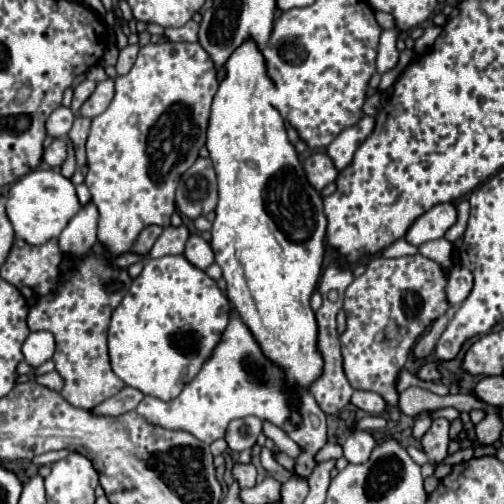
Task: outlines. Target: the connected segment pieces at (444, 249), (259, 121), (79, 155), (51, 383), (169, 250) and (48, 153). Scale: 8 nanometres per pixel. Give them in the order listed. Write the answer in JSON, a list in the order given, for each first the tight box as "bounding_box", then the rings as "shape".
[{"bounding_box":[418,238,452,272],"shape":[[[438,238],[438,240],[432,240],[432,242],[426,242],[418,248],[418,252],[438,264],[442,264],[442,268],[448,272],[452,268],[452,260],[450,260],[450,254],[452,254],[452,244],[446,240],[446,238]]]},{"bounding_box":[206,40,326,388],"shape":[[[248,40],[226,62],[226,80],[218,86],[212,102],[206,148],[218,174],[220,200],[214,211],[210,244],[216,254],[216,264],[224,270],[222,276],[228,284],[228,300],[252,330],[262,352],[286,372],[288,386],[308,388],[322,375],[322,356],[316,348],[318,326],[310,308],[310,296],[322,270],[326,216],[322,210],[322,196],[308,184],[298,154],[286,138],[280,112],[264,94],[274,94],[274,84],[266,74],[264,56],[256,44]]]},{"bounding_box":[70,116,92,168],"shape":[[[78,116],[74,120],[74,126],[70,130],[70,138],[74,142],[74,148],[76,148],[76,160],[78,160],[78,168],[86,164],[86,152],[84,152],[84,146],[86,146],[86,138],[88,138],[88,132],[90,132],[90,124],[92,120],[90,118],[82,118]]]},{"bounding_box":[34,372,64,392],"shape":[[[50,372],[50,374],[44,374],[44,376],[38,376],[38,378],[34,378],[38,384],[42,384],[42,386],[46,386],[46,388],[50,388],[50,390],[56,390],[56,392],[60,392],[62,390],[62,386],[64,386],[64,380],[60,378],[60,374],[58,372]]]},{"bounding_box":[148,224,190,258],"shape":[[[184,224],[164,228],[162,236],[152,246],[148,258],[160,258],[160,256],[168,256],[168,254],[182,254],[188,236],[190,236],[190,230]]]},{"bounding_box":[44,138,66,168],"shape":[[[56,138],[46,150],[44,150],[44,162],[52,168],[60,168],[66,160],[66,142],[64,138]]]}]

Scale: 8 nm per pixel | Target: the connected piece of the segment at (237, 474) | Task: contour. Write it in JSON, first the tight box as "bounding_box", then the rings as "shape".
{"bounding_box":[232,464,256,488],"shape":[[[234,464],[232,474],[240,482],[242,488],[256,486],[256,468],[252,464]]]}

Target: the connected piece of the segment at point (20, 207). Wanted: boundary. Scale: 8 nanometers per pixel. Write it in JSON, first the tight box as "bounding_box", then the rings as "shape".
{"bounding_box":[6,170,80,244],"shape":[[[32,170],[22,176],[8,192],[6,214],[14,226],[16,238],[22,238],[28,244],[44,244],[50,238],[58,238],[66,228],[70,218],[80,210],[80,202],[74,190],[74,184],[64,178],[58,170]]]}

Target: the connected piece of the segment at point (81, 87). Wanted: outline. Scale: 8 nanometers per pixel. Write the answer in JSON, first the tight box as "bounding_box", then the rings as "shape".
{"bounding_box":[72,80,96,116],"shape":[[[84,80],[84,82],[80,82],[76,88],[74,88],[74,98],[72,98],[72,112],[78,116],[80,112],[80,106],[90,98],[90,94],[94,92],[94,88],[96,88],[96,82],[92,82],[92,80]]]}

